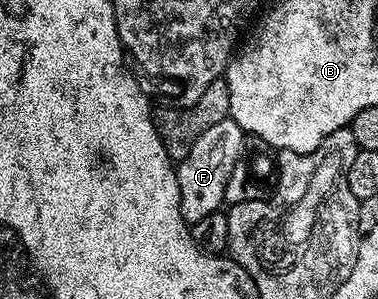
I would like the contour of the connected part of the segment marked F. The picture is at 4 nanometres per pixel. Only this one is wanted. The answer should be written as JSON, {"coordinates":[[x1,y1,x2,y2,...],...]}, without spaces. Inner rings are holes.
{"coordinates":[[228,117,212,128,207,128,199,140,195,140,195,148,181,162,176,163,177,179,179,180,179,204,183,220,193,223,195,220,208,216,210,212,222,209,227,192,227,180,231,180,231,172,242,161,241,145,247,141,245,131]]}

